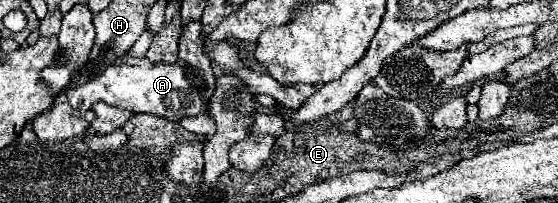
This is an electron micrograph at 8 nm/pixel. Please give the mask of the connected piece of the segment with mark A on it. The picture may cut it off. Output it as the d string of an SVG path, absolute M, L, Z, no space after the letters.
M124 55L106 69L94 71L86 83L76 83L74 87L66 87L66 99L76 111L82 113L86 113L94 103L102 101L134 113L154 113L170 121L180 121L182 117L204 113L204 103L200 99L200 93L190 85L184 69L186 67L180 61L164 65Z

